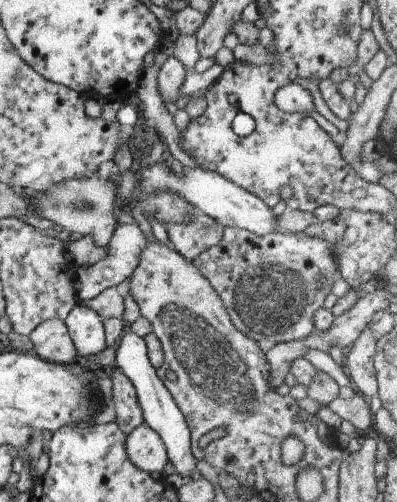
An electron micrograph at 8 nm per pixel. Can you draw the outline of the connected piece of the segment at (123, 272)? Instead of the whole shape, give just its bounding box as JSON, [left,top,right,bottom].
[73,221,147,302]

